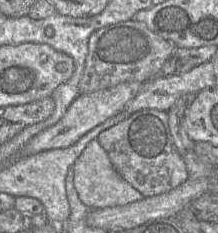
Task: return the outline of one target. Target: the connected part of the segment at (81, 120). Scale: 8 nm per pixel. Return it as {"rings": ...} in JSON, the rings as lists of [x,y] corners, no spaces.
{"rings":[[[134,81],[124,82],[111,88],[79,95],[56,124],[33,136],[22,147],[17,156],[30,156],[46,150],[67,148],[73,145],[84,134],[108,118],[122,112],[126,104],[140,91],[142,84]]]}

